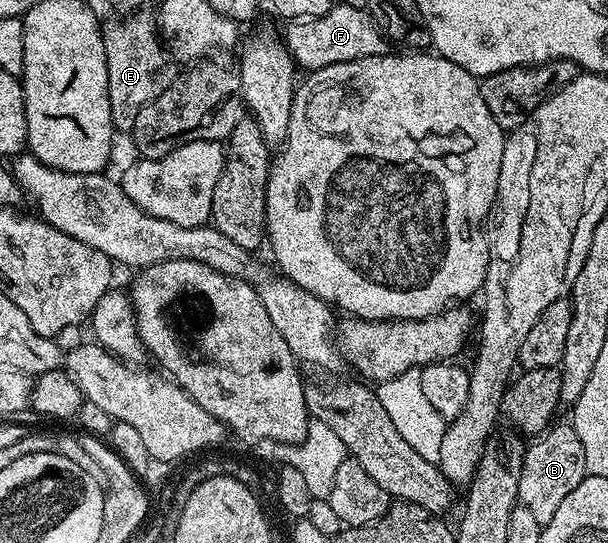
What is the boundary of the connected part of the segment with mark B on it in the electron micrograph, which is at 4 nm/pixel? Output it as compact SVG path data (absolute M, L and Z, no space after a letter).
M551 424L545 433L526 446L524 467L520 471L519 502L532 511L536 523L544 526L550 522L552 515L556 515L565 497L587 476L584 447L580 447L580 435L576 435L573 424Z

